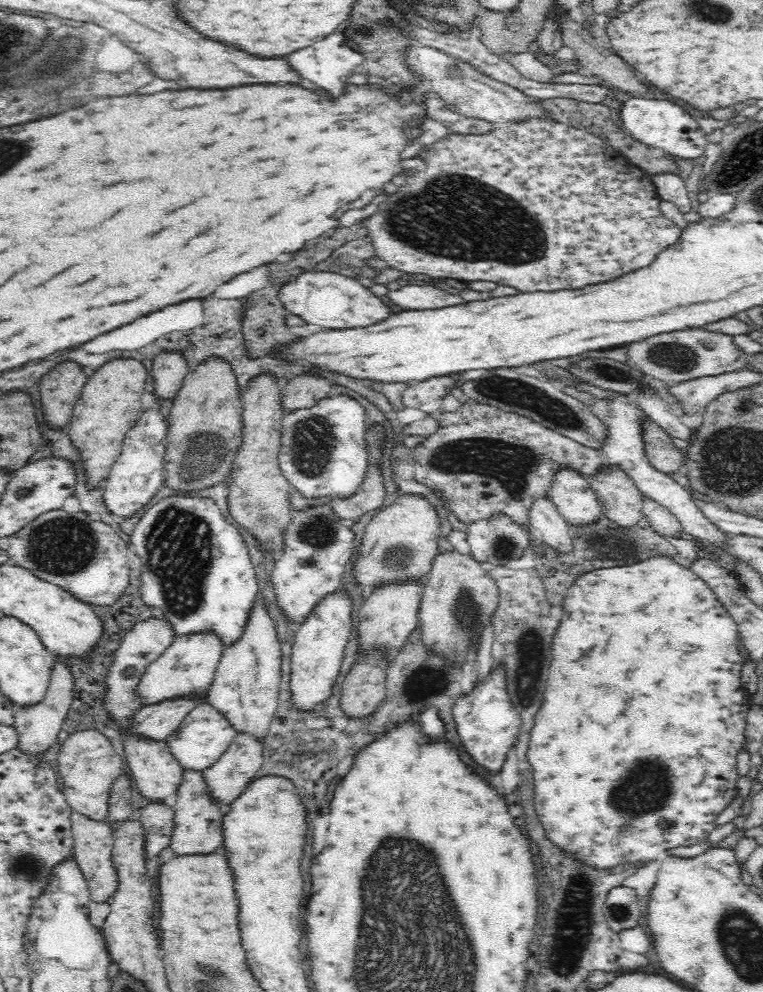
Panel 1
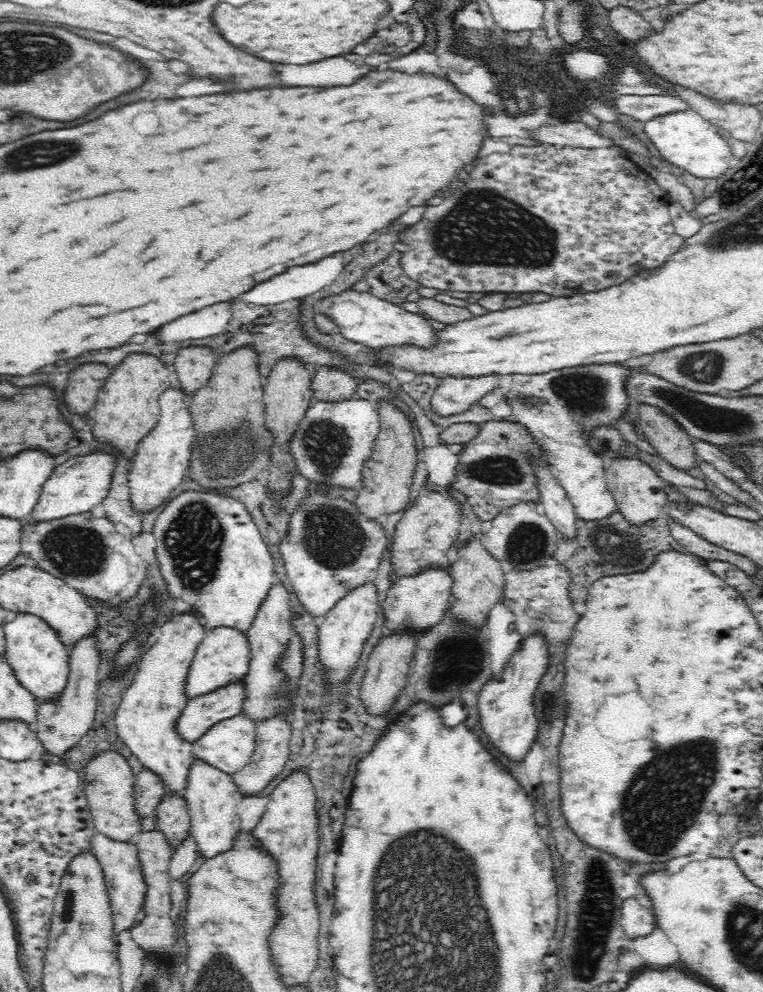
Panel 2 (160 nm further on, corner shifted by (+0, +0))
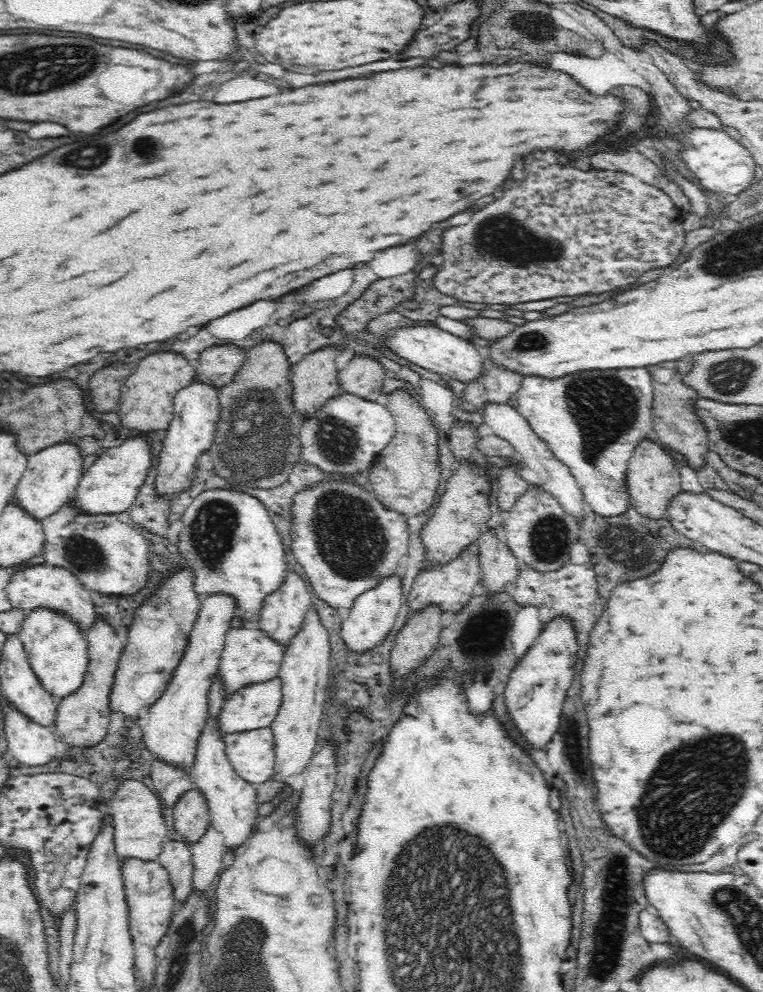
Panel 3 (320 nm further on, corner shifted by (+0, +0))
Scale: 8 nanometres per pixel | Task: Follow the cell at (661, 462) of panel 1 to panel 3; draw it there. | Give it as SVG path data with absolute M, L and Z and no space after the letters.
M690 356L673 361L662 361L645 367L650 373L653 386L651 402L653 432L651 437L663 449L678 452L684 458L684 462L697 472L706 464L704 456L709 450L709 442L704 426L692 410L692 402L702 396L698 396L680 380L680 374L686 374L690 368L692 368Z

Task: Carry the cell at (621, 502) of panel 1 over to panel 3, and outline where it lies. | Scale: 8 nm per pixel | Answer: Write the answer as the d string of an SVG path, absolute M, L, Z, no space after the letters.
M642 440L633 448L626 461L625 480L628 506L648 520L665 518L671 501L683 492L678 463L652 440Z

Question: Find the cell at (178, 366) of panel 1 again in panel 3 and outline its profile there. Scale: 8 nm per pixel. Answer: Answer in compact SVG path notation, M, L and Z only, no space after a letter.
M225 343L221 345L215 345L211 348L206 348L198 354L198 361L192 363L194 365L195 373L193 374L193 380L203 382L213 388L221 387L230 381L230 378L235 373L235 370L240 366L243 358L245 357L245 351L233 343Z

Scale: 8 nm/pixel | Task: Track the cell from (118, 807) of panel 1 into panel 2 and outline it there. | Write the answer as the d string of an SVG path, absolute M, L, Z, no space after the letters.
M145 768L141 772L134 775L132 792L134 814L141 818L144 816L155 816L155 808L158 801L168 794L156 779L156 775L152 775Z

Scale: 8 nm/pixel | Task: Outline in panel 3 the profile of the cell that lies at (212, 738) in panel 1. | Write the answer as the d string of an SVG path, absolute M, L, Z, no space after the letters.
M268 727L225 733L223 753L239 778L254 785L272 778L273 738Z

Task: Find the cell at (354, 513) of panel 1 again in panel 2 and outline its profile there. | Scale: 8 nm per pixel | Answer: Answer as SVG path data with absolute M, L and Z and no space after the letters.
M388 401L376 404L379 429L368 460L362 465L363 483L357 492L355 507L366 519L378 519L381 514L393 514L406 509L409 504L412 476L418 464L414 426L410 418Z

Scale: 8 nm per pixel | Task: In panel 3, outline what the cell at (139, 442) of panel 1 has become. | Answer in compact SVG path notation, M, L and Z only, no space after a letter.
M194 381L176 391L172 396L172 414L169 425L164 429L164 438L156 448L152 462L152 486L156 496L182 493L190 488L199 461L213 442L218 418L217 389L203 382Z

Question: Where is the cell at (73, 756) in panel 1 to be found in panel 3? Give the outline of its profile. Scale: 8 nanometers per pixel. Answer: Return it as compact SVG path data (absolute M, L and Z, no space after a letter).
M122 778L107 801L107 824L111 826L112 844L119 856L136 857L142 860L157 860L161 842L172 839L173 830L168 830L162 808L156 795L140 780Z

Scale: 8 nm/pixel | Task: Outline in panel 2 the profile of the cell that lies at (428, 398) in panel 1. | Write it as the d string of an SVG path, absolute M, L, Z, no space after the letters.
M499 375L481 377L446 377L430 392L430 410L438 416L449 417L465 412L484 394L499 386Z

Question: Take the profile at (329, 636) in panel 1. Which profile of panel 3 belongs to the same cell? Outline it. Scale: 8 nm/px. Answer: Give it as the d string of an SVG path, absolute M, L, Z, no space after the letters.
M395 574L382 579L376 586L362 591L354 599L354 602L351 603L350 608L344 611L346 620L342 620L342 624L338 628L338 636L340 636L342 644L350 652L356 652L356 654L380 645L392 630L404 600L405 596L402 594L402 579Z

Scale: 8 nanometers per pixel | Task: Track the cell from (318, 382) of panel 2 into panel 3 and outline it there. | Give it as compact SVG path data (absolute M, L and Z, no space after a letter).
M358 355L352 358L335 374L335 381L339 384L340 392L374 401L379 401L382 397L384 380L386 380L384 366L369 355Z

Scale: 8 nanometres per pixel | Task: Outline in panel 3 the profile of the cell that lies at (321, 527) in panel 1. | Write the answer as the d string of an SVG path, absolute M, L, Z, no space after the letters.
M344 481L321 483L298 492L293 502L290 552L294 560L300 562L300 568L304 570L305 580L308 580L314 596L330 608L341 611L349 609L358 594L394 574L399 561L408 553L407 520L402 520L398 513L385 510L362 486Z

